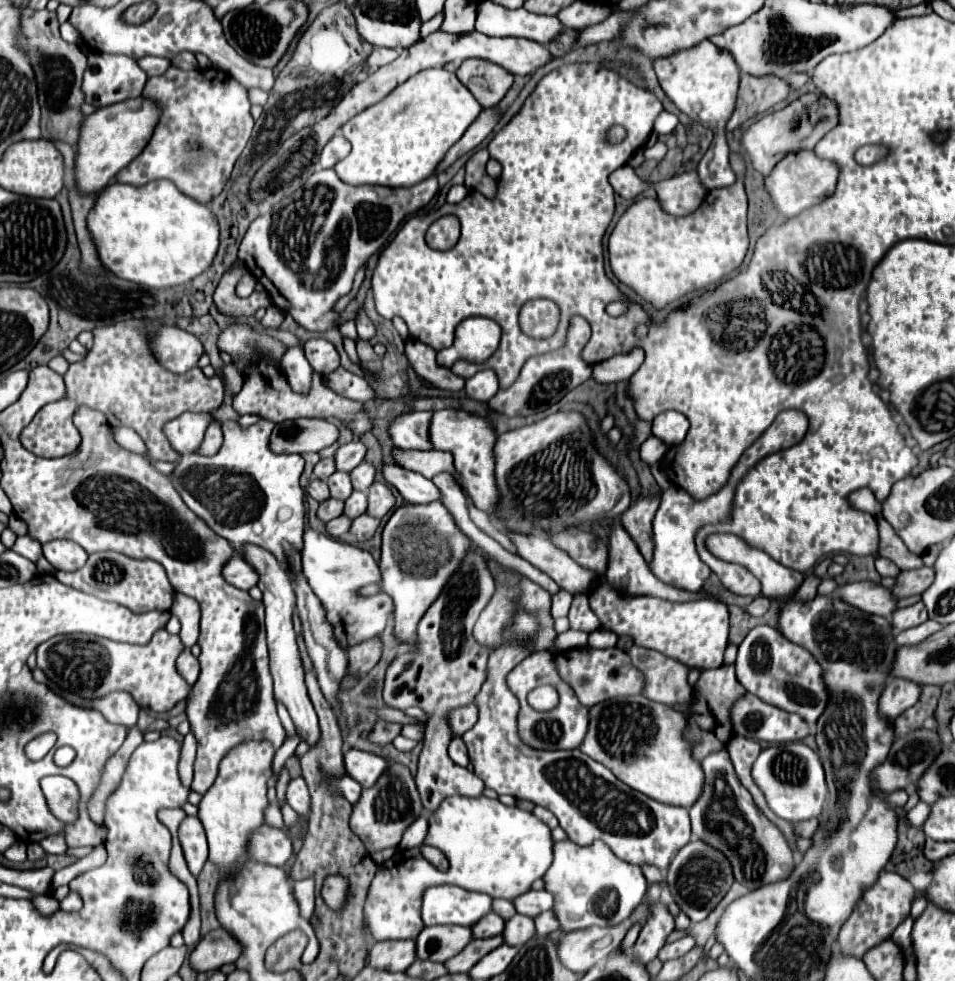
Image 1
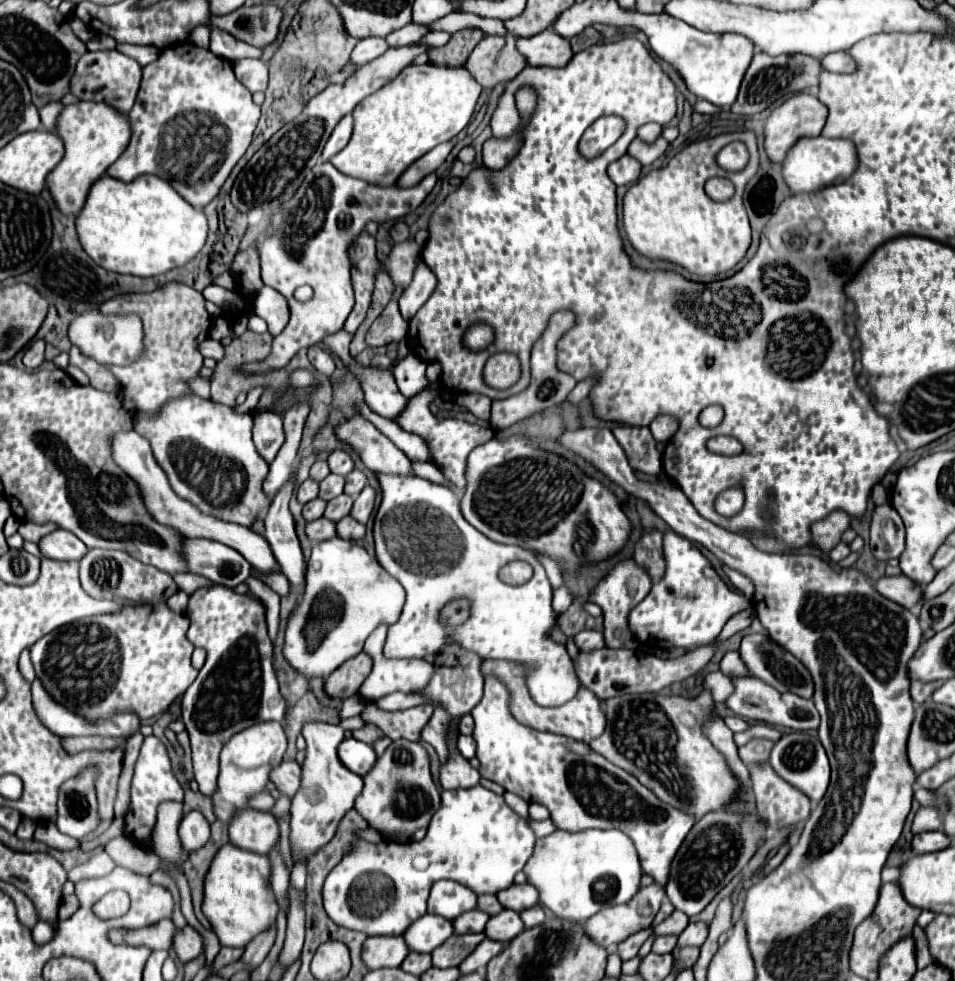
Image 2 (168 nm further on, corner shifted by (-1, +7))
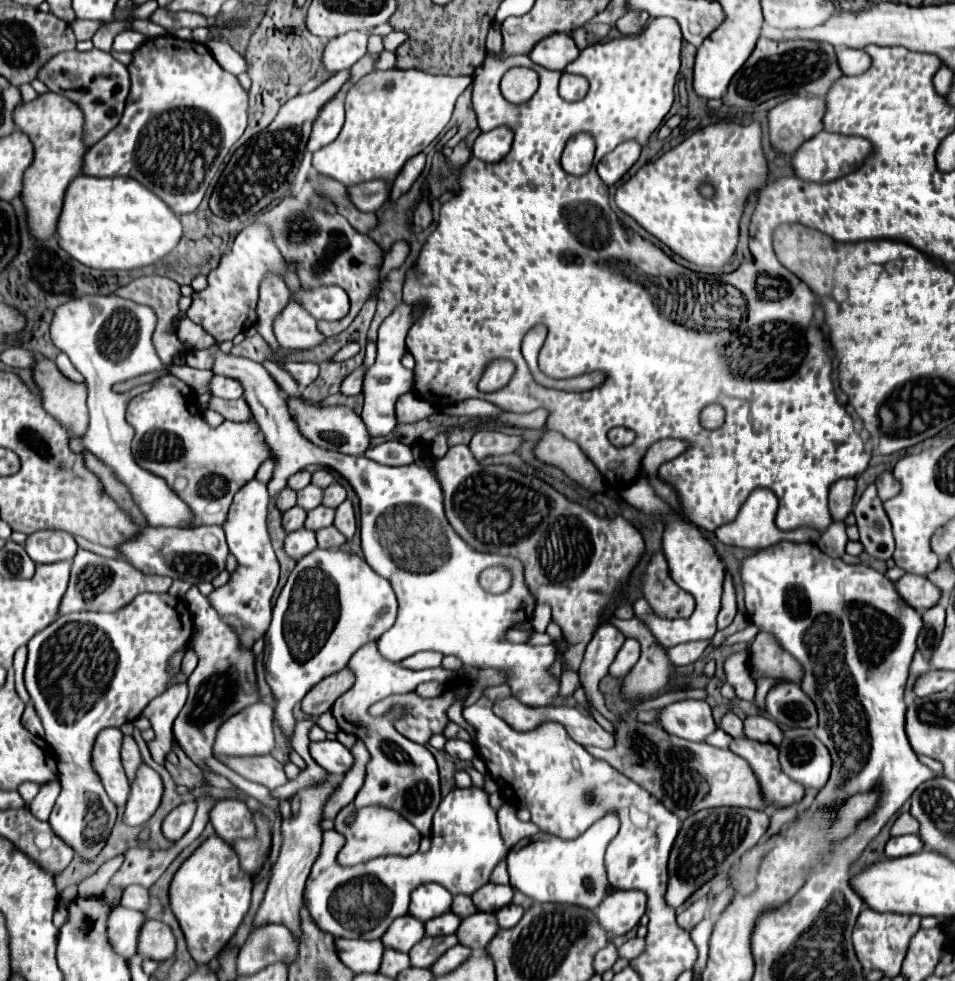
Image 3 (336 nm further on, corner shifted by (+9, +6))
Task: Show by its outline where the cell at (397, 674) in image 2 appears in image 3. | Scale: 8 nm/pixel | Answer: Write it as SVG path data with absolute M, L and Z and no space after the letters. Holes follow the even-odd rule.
M370 642L366 646L362 646L348 662L348 668L352 670L352 674L356 676L354 686L342 694L334 706L332 706L332 714L340 726L340 730L344 730L346 734L352 734L356 738L360 738L368 752L370 752L370 762L368 762L368 776L364 786L360 788L354 806L362 808L362 806L386 806L392 808L396 812L400 812L406 820L410 820L424 838L430 836L432 828L432 816L438 810L438 804L442 800L440 796L440 778L438 778L438 766L436 760L432 756L432 752L416 742L410 742L408 738L404 738L400 732L396 732L394 724L382 726L382 724L374 724L374 718L368 714L368 708L394 694L394 692L412 692L416 690L416 686L420 682L428 682L428 680L436 680L442 684L448 684L450 680L456 678L454 672L444 670L444 668L426 668L426 670L408 670L402 668L390 660L386 660L378 648L376 642Z

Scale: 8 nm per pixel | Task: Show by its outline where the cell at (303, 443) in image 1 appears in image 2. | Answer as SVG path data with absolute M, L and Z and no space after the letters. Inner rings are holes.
M254 411L254 443L258 453L268 463L272 463L278 449L284 445L284 439L286 439L286 433L284 433L280 415L272 411L264 411L264 413Z

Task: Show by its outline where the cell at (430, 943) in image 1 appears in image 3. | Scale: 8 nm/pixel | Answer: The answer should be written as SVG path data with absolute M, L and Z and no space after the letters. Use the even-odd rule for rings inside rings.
M406 914L390 924L386 934L382 936L382 944L398 952L410 952L410 948L422 938L424 938L424 924Z

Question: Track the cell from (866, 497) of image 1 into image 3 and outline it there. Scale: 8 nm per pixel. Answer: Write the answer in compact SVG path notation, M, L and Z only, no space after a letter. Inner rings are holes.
M882 472L878 478L876 478L876 486L878 486L878 496L882 502L890 500L892 496L896 496L900 492L898 488L898 480L894 480L894 474L892 472Z

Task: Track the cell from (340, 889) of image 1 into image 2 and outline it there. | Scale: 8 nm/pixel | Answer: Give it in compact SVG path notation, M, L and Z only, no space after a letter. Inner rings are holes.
M476 785L472 789L442 791L442 805L434 813L428 825L428 833L422 841L382 841L378 845L364 841L358 845L330 871L324 881L322 897L328 917L332 917L340 927L362 931L366 935L404 935L404 929L426 913L430 887L440 879L454 879L470 887L476 895L498 893L510 887L516 873L520 873L526 861L532 857L536 833L532 831L528 819L520 817L506 805L502 795L496 795L482 785Z

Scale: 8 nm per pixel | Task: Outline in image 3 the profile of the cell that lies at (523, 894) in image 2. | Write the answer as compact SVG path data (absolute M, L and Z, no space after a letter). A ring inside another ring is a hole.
M484 884L482 888L478 888L478 892L474 892L470 898L474 900L474 904L478 904L480 912L496 912L498 908L506 906L512 902L512 886L500 886L500 884Z

